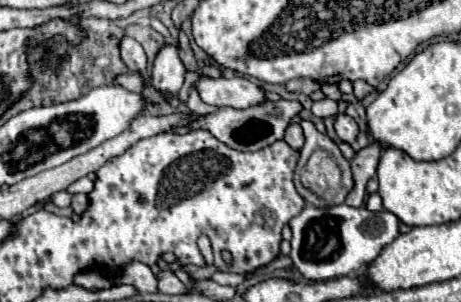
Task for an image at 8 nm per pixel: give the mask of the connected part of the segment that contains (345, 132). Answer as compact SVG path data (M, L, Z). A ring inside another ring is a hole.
M338 112L336 122L334 122L334 130L336 130L338 138L342 142L348 142L348 144L354 142L356 136L358 136L358 124L348 114L344 114L344 112Z

